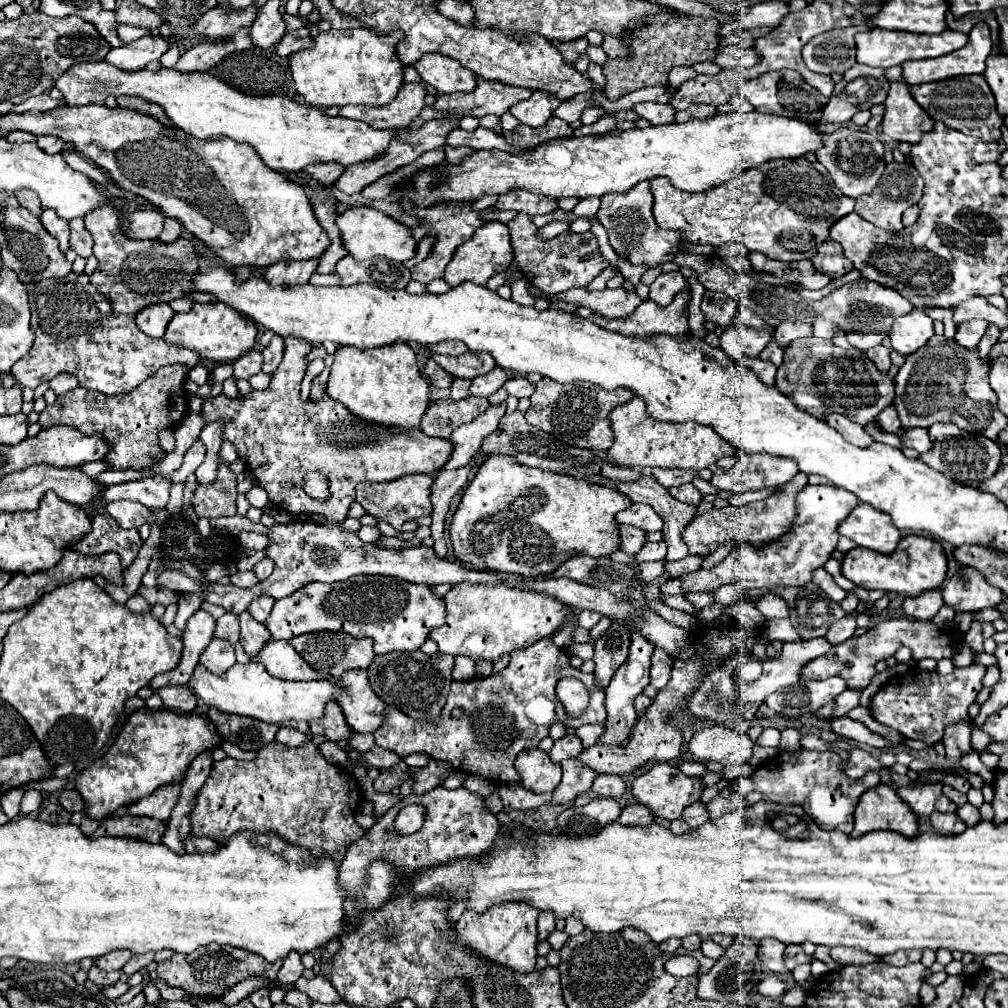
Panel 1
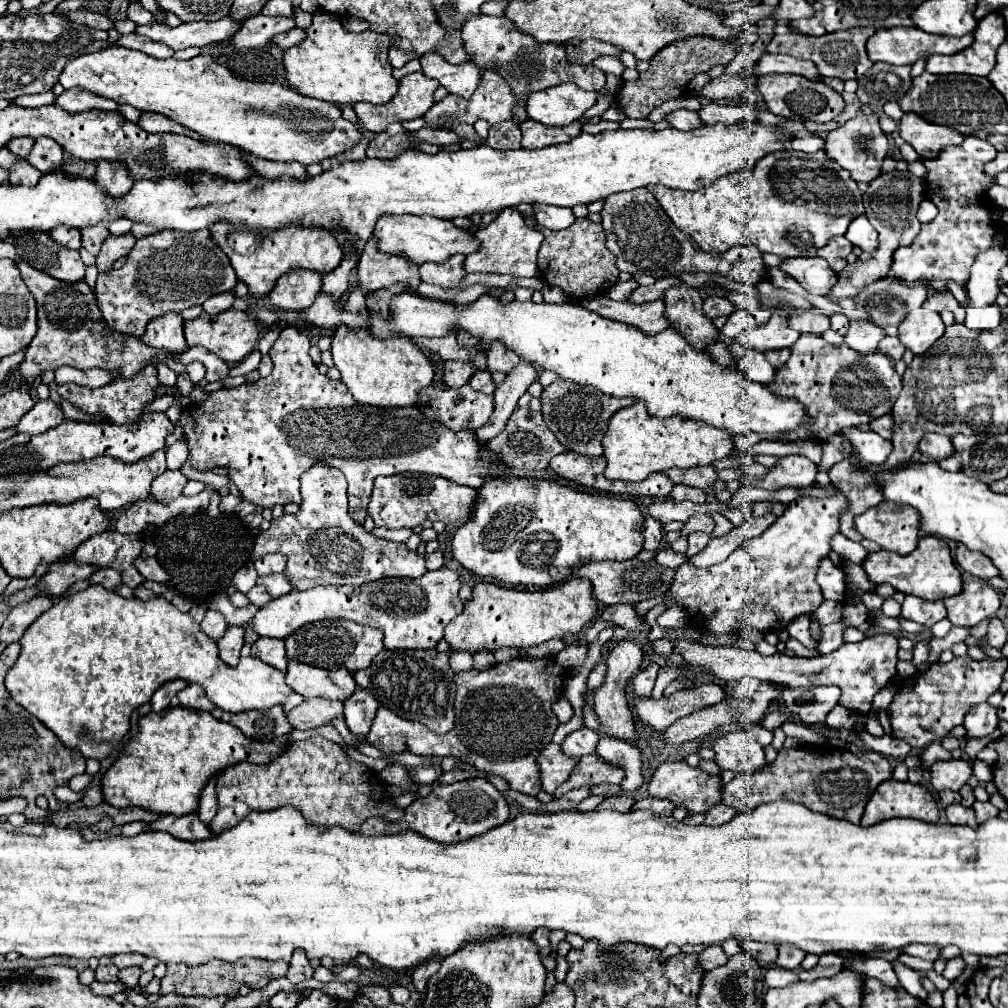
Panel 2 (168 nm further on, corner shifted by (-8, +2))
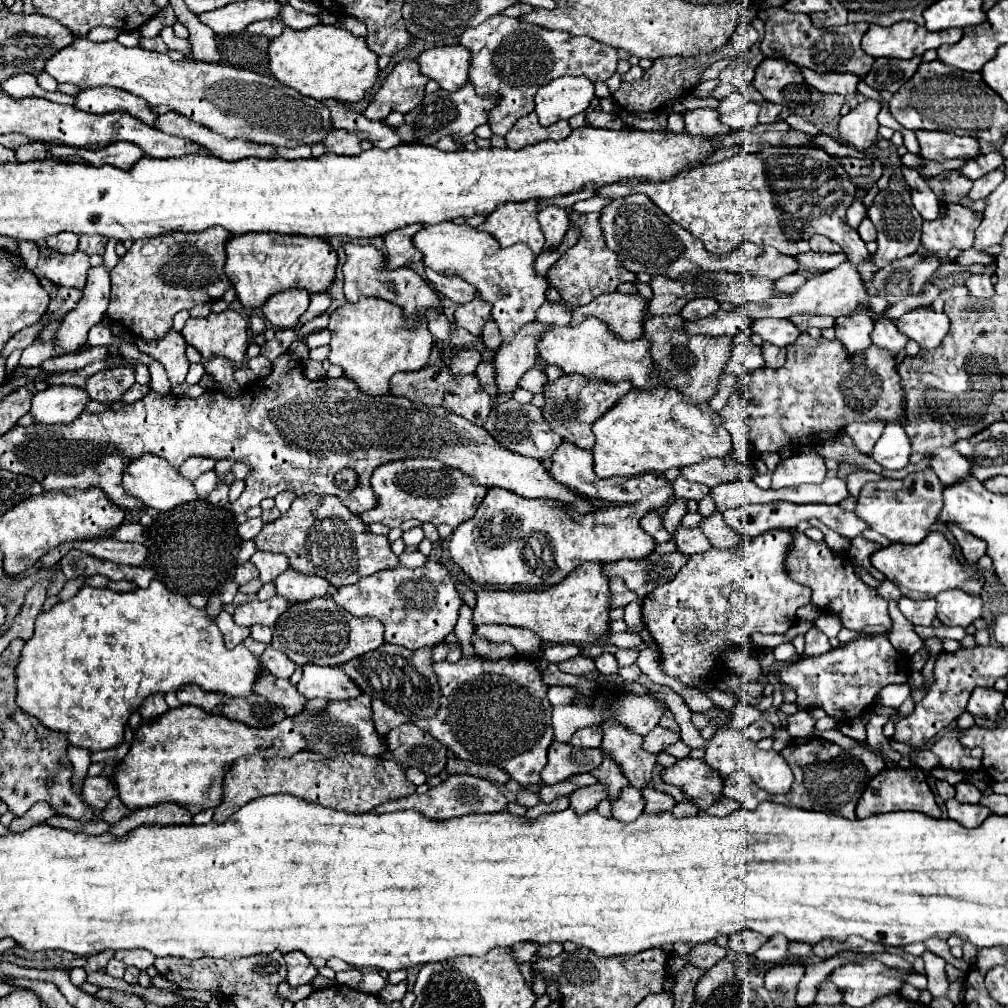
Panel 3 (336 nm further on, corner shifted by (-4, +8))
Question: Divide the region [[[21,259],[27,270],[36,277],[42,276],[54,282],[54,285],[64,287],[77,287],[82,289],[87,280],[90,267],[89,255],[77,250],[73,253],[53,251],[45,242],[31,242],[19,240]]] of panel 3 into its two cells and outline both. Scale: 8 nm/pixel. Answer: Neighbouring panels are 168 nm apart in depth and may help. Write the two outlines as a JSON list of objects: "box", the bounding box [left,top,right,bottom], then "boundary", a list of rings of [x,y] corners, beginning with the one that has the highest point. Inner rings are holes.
[{"box":[18,240,39,273],"boundary":[[[19,240],[18,242],[18,246],[20,249],[19,256],[21,256],[21,259],[23,259],[23,263],[25,264],[27,270],[30,270],[34,273],[34,269],[37,267],[37,262],[39,258],[38,243],[31,242],[29,240]]]},{"box":[34,242,90,289],"boundary":[[[45,242],[38,243],[39,258],[34,269],[36,277],[42,276],[54,285],[82,289],[87,280],[90,267],[89,255],[77,250],[73,253],[53,251]]]}]

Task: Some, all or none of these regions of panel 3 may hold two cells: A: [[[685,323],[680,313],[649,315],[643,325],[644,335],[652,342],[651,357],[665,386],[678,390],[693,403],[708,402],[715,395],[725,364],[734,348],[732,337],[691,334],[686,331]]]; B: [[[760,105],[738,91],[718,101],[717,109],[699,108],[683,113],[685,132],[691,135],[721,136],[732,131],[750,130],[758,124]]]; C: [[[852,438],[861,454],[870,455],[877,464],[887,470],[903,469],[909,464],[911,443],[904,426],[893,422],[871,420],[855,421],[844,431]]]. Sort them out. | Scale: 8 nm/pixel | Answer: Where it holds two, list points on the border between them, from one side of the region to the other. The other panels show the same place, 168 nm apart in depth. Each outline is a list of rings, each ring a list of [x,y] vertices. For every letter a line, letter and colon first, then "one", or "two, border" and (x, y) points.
A: one
B: two, border (716, 109), (718, 119), (731, 129)
C: two, border (886, 423), (877, 439), (870, 454)

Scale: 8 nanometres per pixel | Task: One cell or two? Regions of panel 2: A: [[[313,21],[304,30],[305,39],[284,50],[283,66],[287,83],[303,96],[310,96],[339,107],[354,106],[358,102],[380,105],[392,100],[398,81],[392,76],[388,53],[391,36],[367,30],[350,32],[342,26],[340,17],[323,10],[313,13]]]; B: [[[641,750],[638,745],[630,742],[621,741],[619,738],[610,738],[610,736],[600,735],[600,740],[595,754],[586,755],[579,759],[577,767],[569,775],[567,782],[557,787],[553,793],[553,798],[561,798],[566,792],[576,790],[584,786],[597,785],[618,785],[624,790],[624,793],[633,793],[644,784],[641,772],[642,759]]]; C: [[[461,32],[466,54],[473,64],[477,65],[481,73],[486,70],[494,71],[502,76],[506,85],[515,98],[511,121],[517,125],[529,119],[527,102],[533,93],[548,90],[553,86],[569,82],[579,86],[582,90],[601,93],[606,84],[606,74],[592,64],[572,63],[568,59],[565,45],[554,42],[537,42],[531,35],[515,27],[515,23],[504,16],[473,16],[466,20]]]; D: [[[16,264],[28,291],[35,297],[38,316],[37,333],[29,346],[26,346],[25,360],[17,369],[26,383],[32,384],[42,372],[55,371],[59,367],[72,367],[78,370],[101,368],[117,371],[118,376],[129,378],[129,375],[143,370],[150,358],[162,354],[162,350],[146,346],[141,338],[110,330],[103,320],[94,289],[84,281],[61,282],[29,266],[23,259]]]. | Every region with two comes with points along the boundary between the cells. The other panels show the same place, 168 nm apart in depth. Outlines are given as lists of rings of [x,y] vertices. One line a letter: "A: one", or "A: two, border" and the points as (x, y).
A: one
B: two, border (595, 755), (607, 764), (611, 764), (622, 771), (618, 785)
C: one
D: one

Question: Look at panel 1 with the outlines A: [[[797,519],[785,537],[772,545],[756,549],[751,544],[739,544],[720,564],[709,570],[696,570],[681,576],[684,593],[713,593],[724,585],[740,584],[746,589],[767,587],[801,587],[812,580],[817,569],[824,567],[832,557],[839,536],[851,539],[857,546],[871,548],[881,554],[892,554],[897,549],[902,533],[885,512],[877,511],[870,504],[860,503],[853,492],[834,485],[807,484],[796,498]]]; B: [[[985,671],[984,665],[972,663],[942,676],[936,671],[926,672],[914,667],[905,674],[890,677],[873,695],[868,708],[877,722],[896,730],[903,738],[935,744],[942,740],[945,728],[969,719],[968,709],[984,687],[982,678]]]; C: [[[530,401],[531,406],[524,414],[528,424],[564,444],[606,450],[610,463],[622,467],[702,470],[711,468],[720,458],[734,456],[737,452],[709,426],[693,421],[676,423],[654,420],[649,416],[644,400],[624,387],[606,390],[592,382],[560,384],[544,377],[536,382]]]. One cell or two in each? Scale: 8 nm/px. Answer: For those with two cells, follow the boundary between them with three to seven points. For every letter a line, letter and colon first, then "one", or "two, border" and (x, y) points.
A: two, border (860, 503), (839, 524), (836, 529), (839, 535)
B: one
C: two, border (634, 393), (629, 399), (617, 405), (608, 415), (613, 441), (607, 451)

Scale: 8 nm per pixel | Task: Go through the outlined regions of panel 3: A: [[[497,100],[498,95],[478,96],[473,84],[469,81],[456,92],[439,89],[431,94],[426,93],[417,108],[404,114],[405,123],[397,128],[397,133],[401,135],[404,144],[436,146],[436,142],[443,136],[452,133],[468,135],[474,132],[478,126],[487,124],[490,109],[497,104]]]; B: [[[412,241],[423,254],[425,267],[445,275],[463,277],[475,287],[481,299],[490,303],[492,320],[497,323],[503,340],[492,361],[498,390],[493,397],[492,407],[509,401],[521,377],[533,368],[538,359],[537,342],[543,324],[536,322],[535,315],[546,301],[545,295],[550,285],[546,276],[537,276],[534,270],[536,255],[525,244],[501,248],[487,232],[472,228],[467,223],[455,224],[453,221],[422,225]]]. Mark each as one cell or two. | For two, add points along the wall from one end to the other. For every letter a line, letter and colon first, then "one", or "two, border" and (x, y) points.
A: one
B: two, border (535, 321), (526, 323), (510, 340), (503, 341)

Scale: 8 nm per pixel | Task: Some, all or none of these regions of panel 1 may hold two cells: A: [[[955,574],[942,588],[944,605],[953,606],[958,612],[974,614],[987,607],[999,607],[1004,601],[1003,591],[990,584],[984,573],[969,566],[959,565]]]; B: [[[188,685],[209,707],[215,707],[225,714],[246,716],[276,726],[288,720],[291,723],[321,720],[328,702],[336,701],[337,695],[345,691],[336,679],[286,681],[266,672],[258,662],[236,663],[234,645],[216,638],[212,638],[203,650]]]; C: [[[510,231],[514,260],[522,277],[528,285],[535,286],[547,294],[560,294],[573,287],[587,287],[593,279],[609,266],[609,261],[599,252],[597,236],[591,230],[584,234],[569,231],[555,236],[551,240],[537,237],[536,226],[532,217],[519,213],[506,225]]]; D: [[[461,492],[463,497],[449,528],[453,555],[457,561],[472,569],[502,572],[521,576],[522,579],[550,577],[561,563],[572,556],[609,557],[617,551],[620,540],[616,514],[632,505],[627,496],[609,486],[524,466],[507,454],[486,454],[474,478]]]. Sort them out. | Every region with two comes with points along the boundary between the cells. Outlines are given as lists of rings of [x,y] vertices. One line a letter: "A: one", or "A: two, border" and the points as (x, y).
A: one
B: two, border (236, 663), (223, 674), (210, 672), (200, 664), (198, 665)
C: one
D: one

